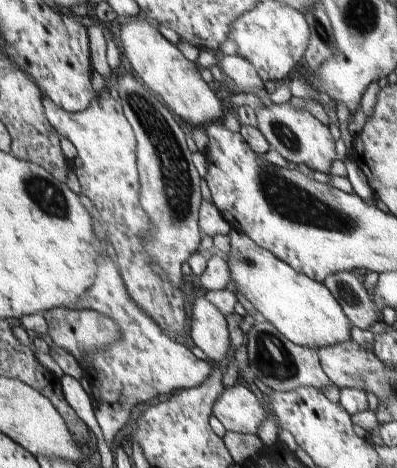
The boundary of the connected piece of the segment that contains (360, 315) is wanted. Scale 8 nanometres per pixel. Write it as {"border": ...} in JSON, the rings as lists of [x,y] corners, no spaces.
{"border":[[[335,273],[329,275],[322,283],[339,301],[343,312],[357,328],[365,330],[379,321],[380,315],[375,301],[371,299],[358,274]]]}

